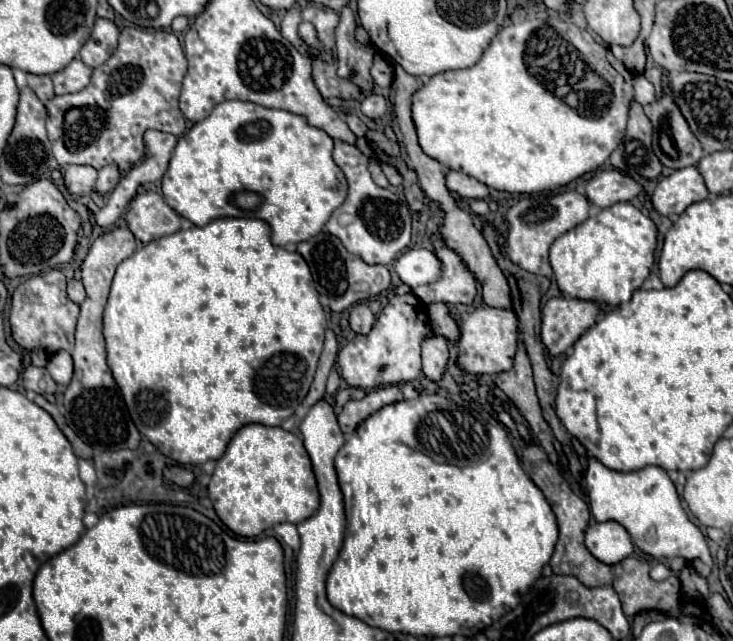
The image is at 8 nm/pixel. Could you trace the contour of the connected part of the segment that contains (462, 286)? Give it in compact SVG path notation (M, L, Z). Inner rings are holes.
M436 233L432 241L436 255L442 261L442 277L430 285L420 285L412 289L412 293L422 303L442 301L442 303L472 305L476 297L476 279L472 277L472 273L468 273L464 261L460 261L460 257L444 245L440 233Z

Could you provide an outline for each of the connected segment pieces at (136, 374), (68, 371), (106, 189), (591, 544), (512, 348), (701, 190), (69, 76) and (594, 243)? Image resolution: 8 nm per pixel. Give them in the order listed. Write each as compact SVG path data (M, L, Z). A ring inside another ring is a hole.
M246 217L214 219L204 227L176 231L174 235L150 241L148 245L144 245L142 249L138 249L134 255L126 257L118 265L112 281L110 297L104 309L104 339L106 339L106 351L108 351L108 367L118 387L122 389L132 421L158 451L162 451L166 457L182 465L202 465L210 459L214 461L220 459L232 435L244 425L262 423L262 425L276 427L286 417L294 415L296 407L306 397L310 383L314 379L316 363L324 343L324 331L326 331L326 315L318 301L312 273L304 257L300 253L292 253L272 245L270 225L260 219L246 219Z
M60 351L52 357L52 361L48 361L46 365L48 373L52 375L52 379L56 383L62 383L62 385L68 385L68 381L72 379L72 357L68 351Z
M106 165L104 169L98 171L96 191L102 193L102 195L106 195L106 193L110 193L116 187L118 181L120 181L120 171L116 169L116 165Z
M616 521L590 525L586 529L586 547L596 559L608 565L620 563L624 557L632 555L634 551L628 531Z
M480 307L466 315L460 321L460 337L456 341L458 357L456 365L474 375L498 375L508 371L514 361L516 353L516 339L518 339L518 319L512 311L494 309L494 307Z
M684 167L658 181L658 185L652 193L652 205L660 215L674 221L688 205L692 205L696 201L704 201L704 199L708 199L708 195L710 193L708 193L698 169Z
M74 59L68 67L64 67L62 71L52 75L54 93L64 95L64 93L82 91L88 85L88 75L90 73L92 73L92 69L88 65L84 65L80 59Z
M629 202L616 203L560 235L550 247L550 263L564 295L606 305L630 301L654 265L656 225Z

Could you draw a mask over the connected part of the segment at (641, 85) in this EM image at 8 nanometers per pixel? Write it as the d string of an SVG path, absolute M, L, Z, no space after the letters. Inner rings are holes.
M636 75L636 83L634 83L634 99L642 105L652 103L654 97L654 85L644 77L644 75Z

